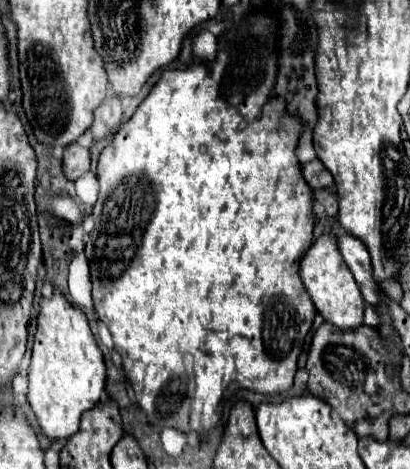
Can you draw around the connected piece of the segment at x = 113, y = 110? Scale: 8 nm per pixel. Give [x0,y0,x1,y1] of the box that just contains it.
[91,95,123,141]

